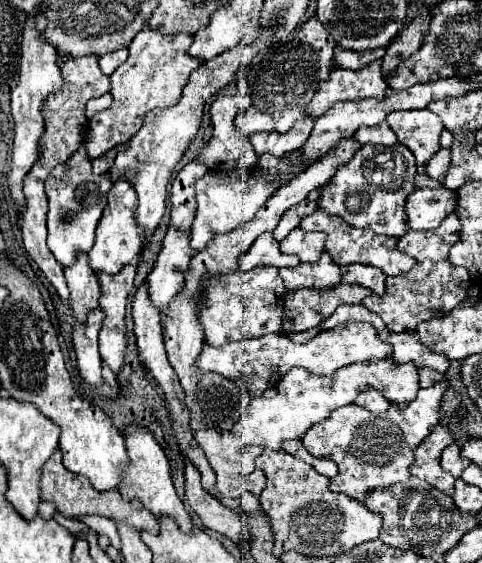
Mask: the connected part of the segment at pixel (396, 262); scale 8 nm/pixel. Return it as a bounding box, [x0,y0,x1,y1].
[299,210,415,276]

